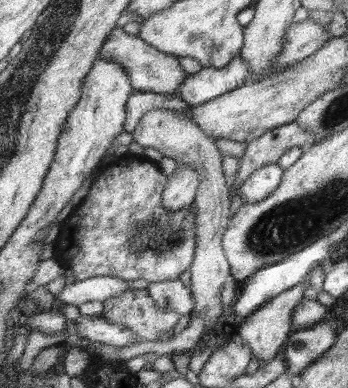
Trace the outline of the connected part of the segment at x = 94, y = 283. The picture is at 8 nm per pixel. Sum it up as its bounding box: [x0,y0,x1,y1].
[55,276,130,306]

